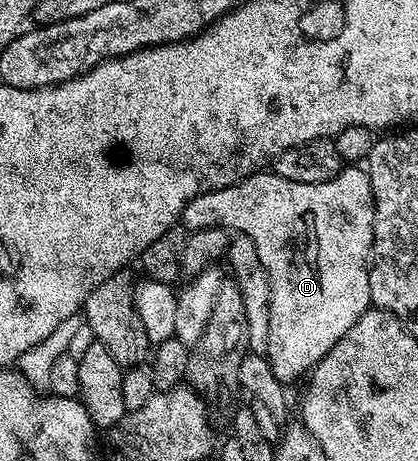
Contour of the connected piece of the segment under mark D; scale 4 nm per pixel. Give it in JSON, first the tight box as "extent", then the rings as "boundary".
{"extent":[197,165,375,385],"boundary":[[[347,165],[329,181],[302,183],[301,181],[285,181],[285,177],[275,174],[274,170],[260,169],[240,183],[234,183],[225,189],[210,191],[201,198],[203,203],[201,203],[201,209],[197,213],[200,224],[218,225],[224,229],[230,229],[232,232],[245,234],[249,237],[249,241],[253,241],[253,245],[257,245],[257,257],[261,257],[261,265],[265,269],[265,277],[269,281],[269,337],[267,338],[265,356],[271,363],[273,373],[276,374],[282,384],[290,385],[294,379],[301,378],[300,380],[302,380],[322,361],[325,353],[329,353],[329,349],[333,349],[333,345],[337,345],[337,341],[341,341],[341,337],[345,337],[345,333],[349,333],[349,329],[353,329],[353,325],[372,306],[367,268],[371,258],[371,246],[373,245],[375,202],[366,170],[359,165]]]}

